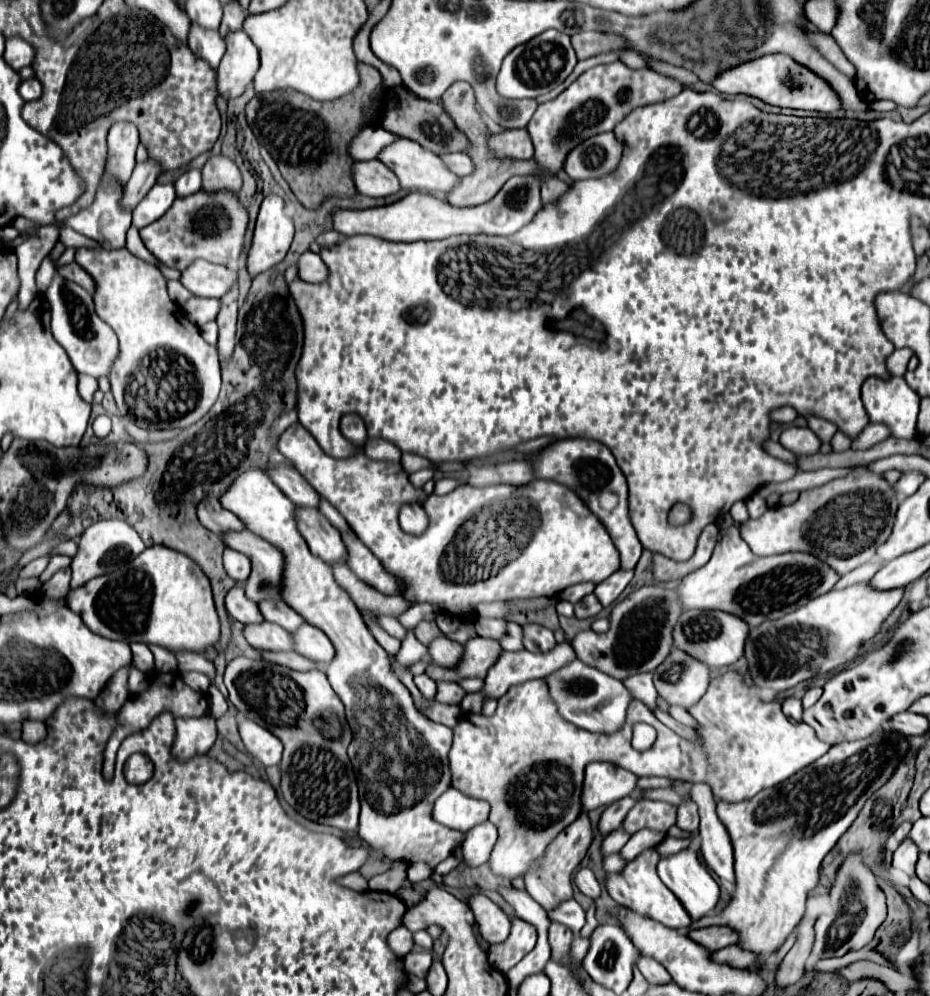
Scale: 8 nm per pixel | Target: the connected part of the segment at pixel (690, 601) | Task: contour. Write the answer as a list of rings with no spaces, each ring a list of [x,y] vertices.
[[[733,524],[721,534],[711,560],[679,580],[675,592],[679,594],[683,612],[691,608],[723,610],[727,614],[743,618],[743,622],[755,628],[765,620],[781,618],[787,612],[801,608],[815,596],[829,592],[837,580],[839,576],[835,570],[809,554],[787,552],[767,558],[755,556],[741,538],[739,526]]]

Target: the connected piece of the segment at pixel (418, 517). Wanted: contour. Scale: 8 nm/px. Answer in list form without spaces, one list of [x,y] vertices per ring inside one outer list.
[[[403,504],[399,510],[401,528],[409,534],[421,534],[427,528],[427,514],[419,504]]]

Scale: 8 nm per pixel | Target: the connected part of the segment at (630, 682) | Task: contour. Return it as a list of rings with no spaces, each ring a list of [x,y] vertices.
[[[639,674],[639,676],[631,676],[627,680],[623,680],[623,684],[631,690],[633,698],[639,698],[641,702],[645,702],[651,710],[655,710],[657,707],[657,690],[653,686],[653,680],[651,680],[651,674]]]

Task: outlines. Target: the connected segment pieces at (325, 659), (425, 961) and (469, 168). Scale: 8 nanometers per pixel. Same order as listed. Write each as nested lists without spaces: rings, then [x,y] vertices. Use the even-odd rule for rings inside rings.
[[[303,624],[291,636],[295,640],[295,652],[307,656],[309,660],[329,664],[335,658],[335,646],[331,646],[331,640],[327,634],[323,634],[323,630],[311,624]]]
[[[411,950],[403,962],[405,962],[405,970],[419,976],[419,978],[425,978],[427,976],[427,970],[431,966],[431,960],[433,960],[433,954],[429,950]]]
[[[445,154],[441,158],[449,166],[449,170],[459,176],[467,176],[467,174],[475,172],[475,164],[471,162],[471,158],[467,154]]]

